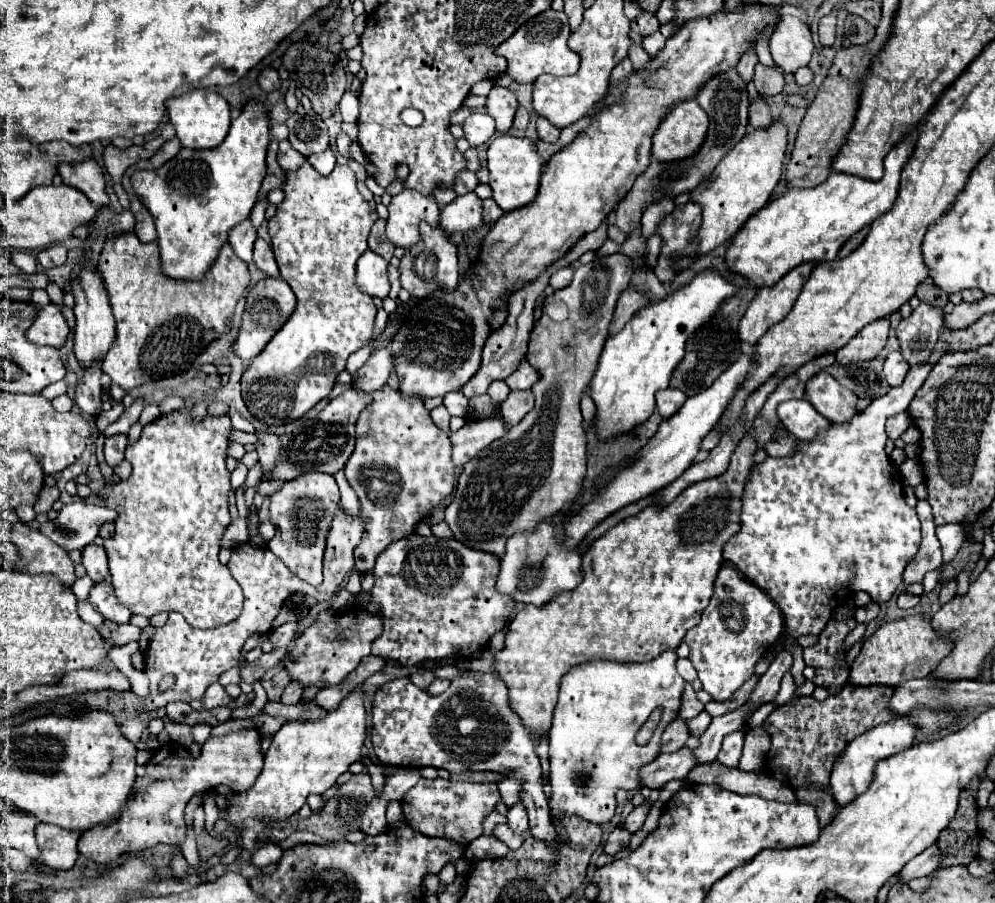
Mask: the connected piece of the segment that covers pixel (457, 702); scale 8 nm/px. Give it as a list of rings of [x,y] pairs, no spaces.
[[[478,672],[478,674],[468,674],[464,678],[456,678],[452,680],[450,688],[438,696],[430,696],[426,690],[414,686],[408,678],[398,678],[380,686],[374,698],[374,706],[372,706],[372,744],[374,744],[374,754],[382,760],[382,764],[408,766],[408,768],[410,766],[412,768],[436,766],[436,768],[446,768],[452,774],[494,770],[510,778],[524,780],[526,784],[520,796],[522,800],[526,800],[526,808],[530,812],[532,834],[536,838],[546,840],[548,844],[556,842],[552,816],[548,812],[548,800],[540,784],[542,768],[540,768],[540,758],[534,748],[534,736],[522,724],[520,716],[510,708],[508,686],[498,674]]]

